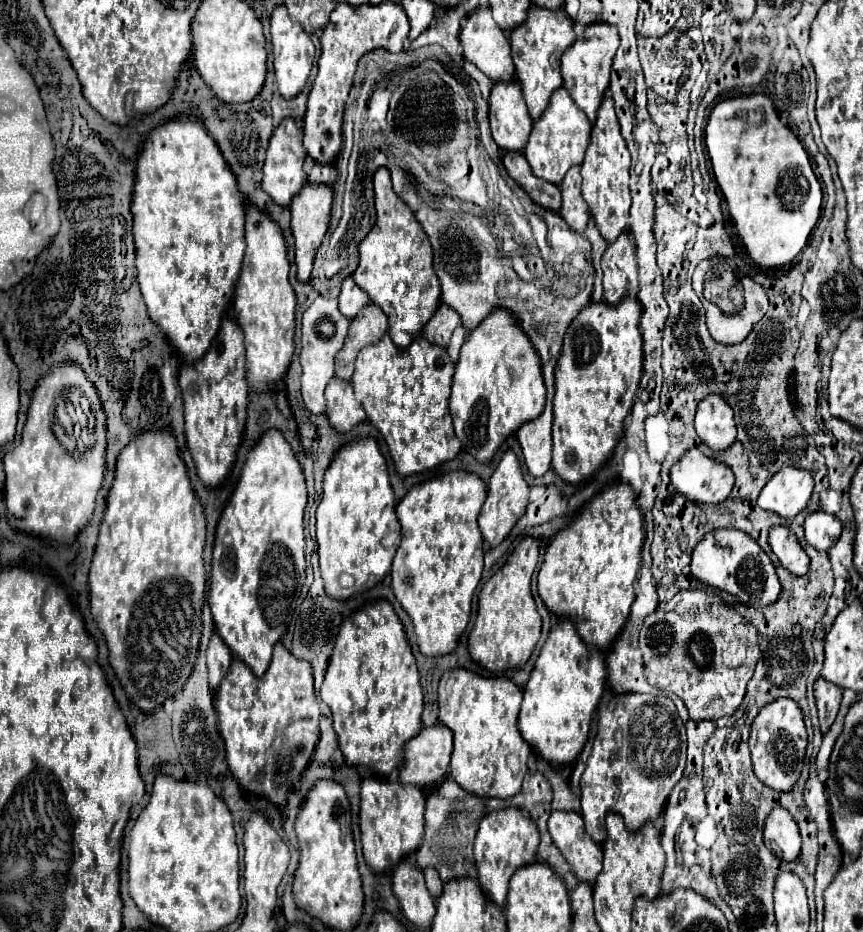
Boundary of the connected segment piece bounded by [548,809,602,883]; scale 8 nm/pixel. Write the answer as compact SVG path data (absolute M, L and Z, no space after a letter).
M556 809L548 819L548 831L576 877L586 883L596 881L602 869L602 847L586 833L582 815Z

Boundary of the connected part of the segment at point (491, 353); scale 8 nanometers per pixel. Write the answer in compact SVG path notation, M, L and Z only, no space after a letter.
M494 309L468 333L460 349L450 395L450 415L456 437L480 463L488 463L508 435L522 423L540 415L544 397L546 387L540 371L540 357L532 341L514 313L508 309Z

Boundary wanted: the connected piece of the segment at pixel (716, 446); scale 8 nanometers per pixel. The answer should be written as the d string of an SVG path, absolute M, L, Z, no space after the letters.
M708 395L700 401L694 427L700 441L706 443L712 451L724 451L736 441L734 413L728 409L728 403L722 397Z

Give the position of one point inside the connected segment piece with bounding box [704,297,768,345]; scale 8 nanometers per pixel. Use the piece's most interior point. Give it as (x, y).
(729, 329)

